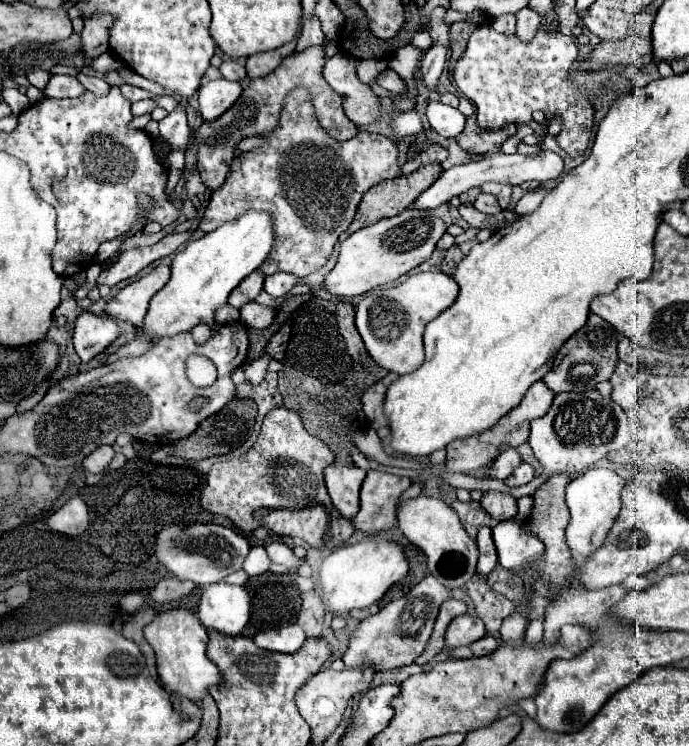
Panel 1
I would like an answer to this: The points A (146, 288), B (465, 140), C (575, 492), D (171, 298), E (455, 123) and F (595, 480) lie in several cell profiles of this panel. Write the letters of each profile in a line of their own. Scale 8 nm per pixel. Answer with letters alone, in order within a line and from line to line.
A
B
C F
D
E

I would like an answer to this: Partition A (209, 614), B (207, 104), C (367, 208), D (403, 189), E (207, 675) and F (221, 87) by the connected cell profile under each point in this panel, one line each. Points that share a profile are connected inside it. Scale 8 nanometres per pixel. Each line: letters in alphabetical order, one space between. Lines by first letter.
A
B F
C D
E

